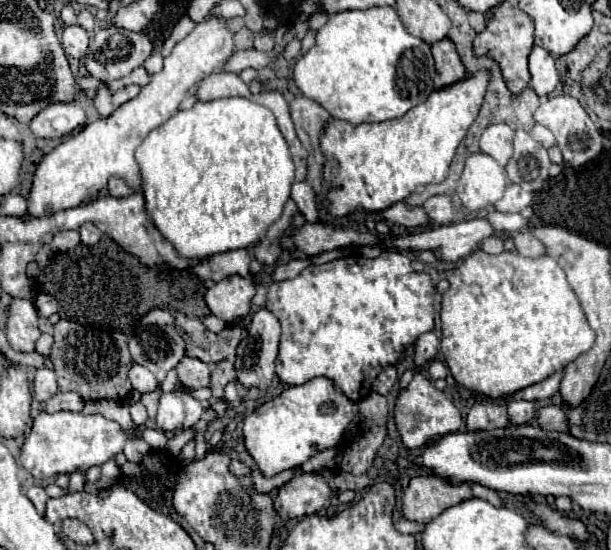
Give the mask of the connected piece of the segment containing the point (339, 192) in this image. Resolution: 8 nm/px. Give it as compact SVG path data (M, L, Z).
M486 69L476 71L452 85L446 85L430 93L430 97L424 103L416 105L414 109L410 109L406 115L398 119L388 119L378 123L360 123L360 125L330 119L320 141L322 151L328 157L328 161L324 163L324 181L330 183L330 193L328 193L330 213L348 215L354 209L382 211L390 207L394 201L404 201L418 185L442 183L448 175L450 161L454 159L458 143L466 137L468 127L478 117L488 81L490 81L490 71Z

